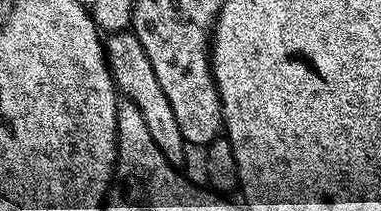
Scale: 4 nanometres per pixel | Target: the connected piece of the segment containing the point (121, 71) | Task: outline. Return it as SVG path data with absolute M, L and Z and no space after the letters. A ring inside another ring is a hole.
M118 30L117 33L108 35L104 44L105 59L109 62L113 83L128 101L139 108L147 129L151 132L151 140L155 140L155 148L159 148L159 152L163 152L163 156L173 166L184 167L187 143L183 140L183 131L179 129L171 103L167 101L167 95L155 76L155 68L151 68L151 60L147 60L147 52L143 52L143 44L139 44L139 40L129 30Z

